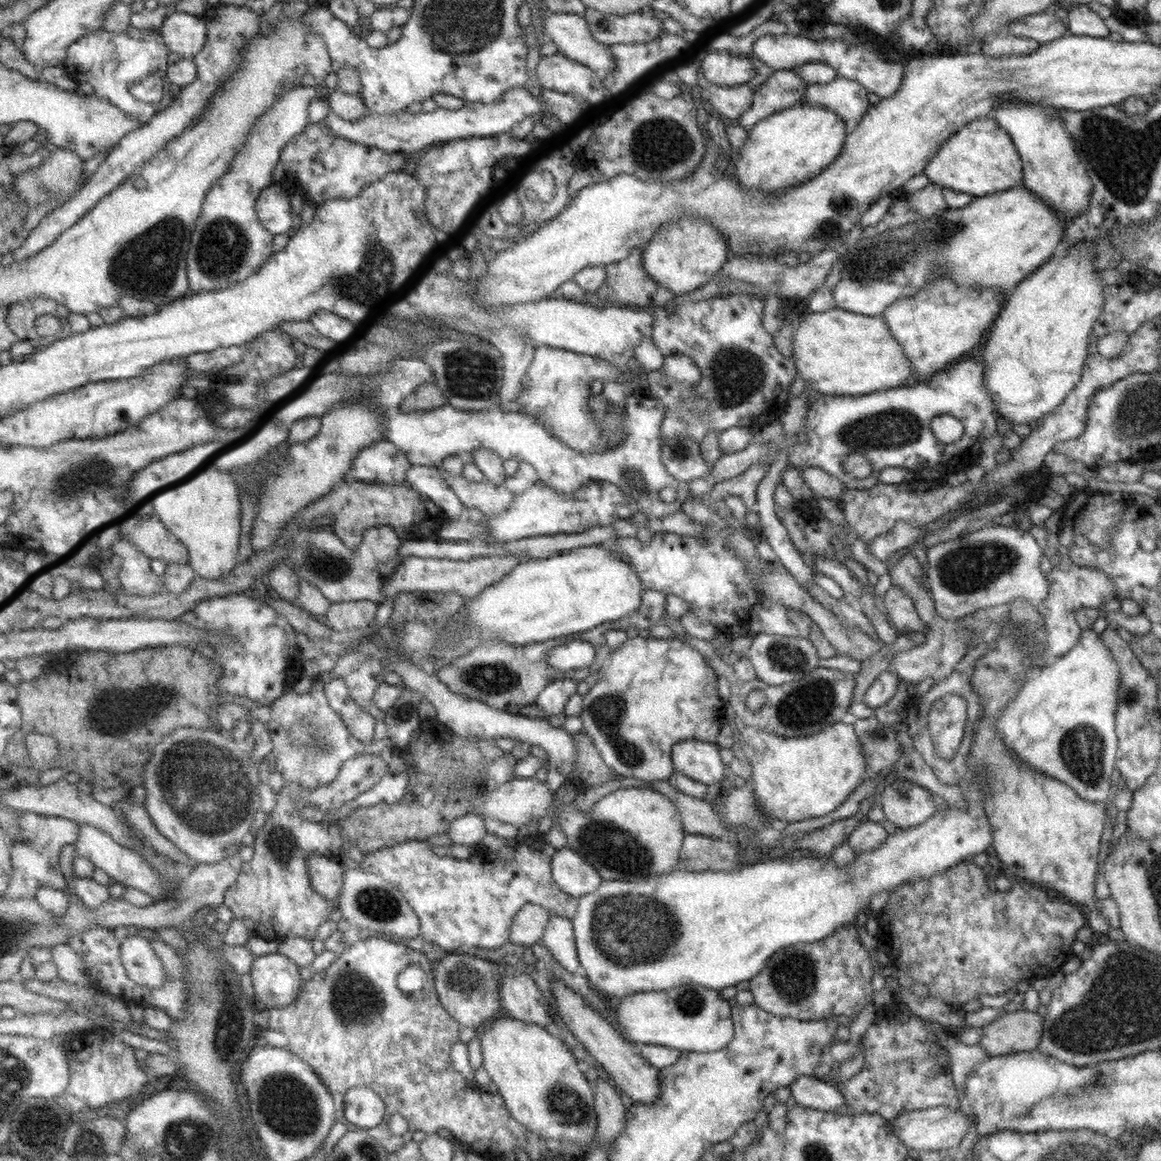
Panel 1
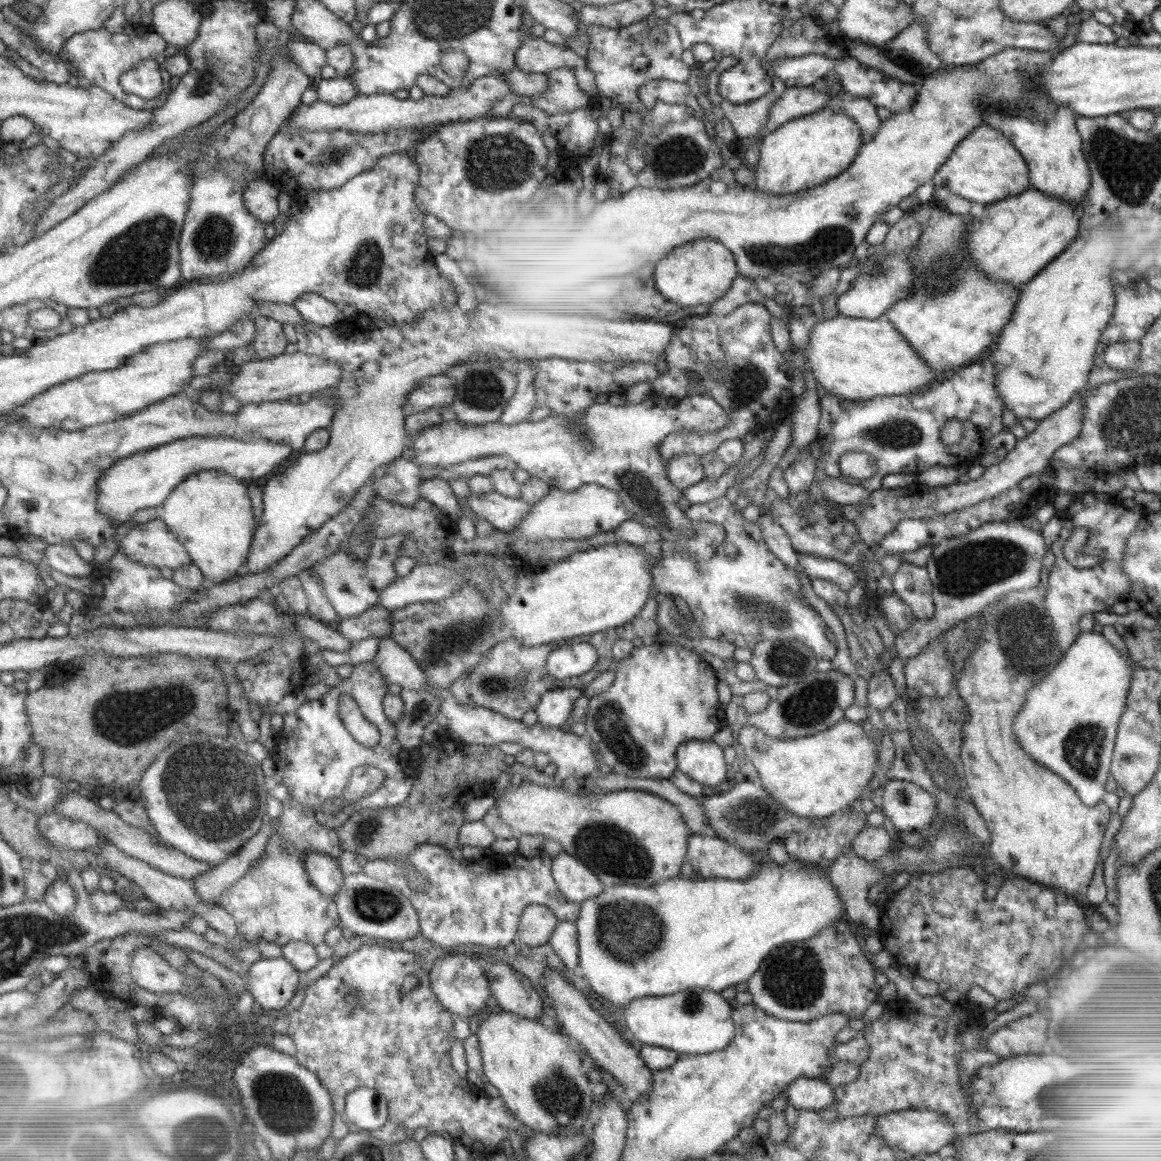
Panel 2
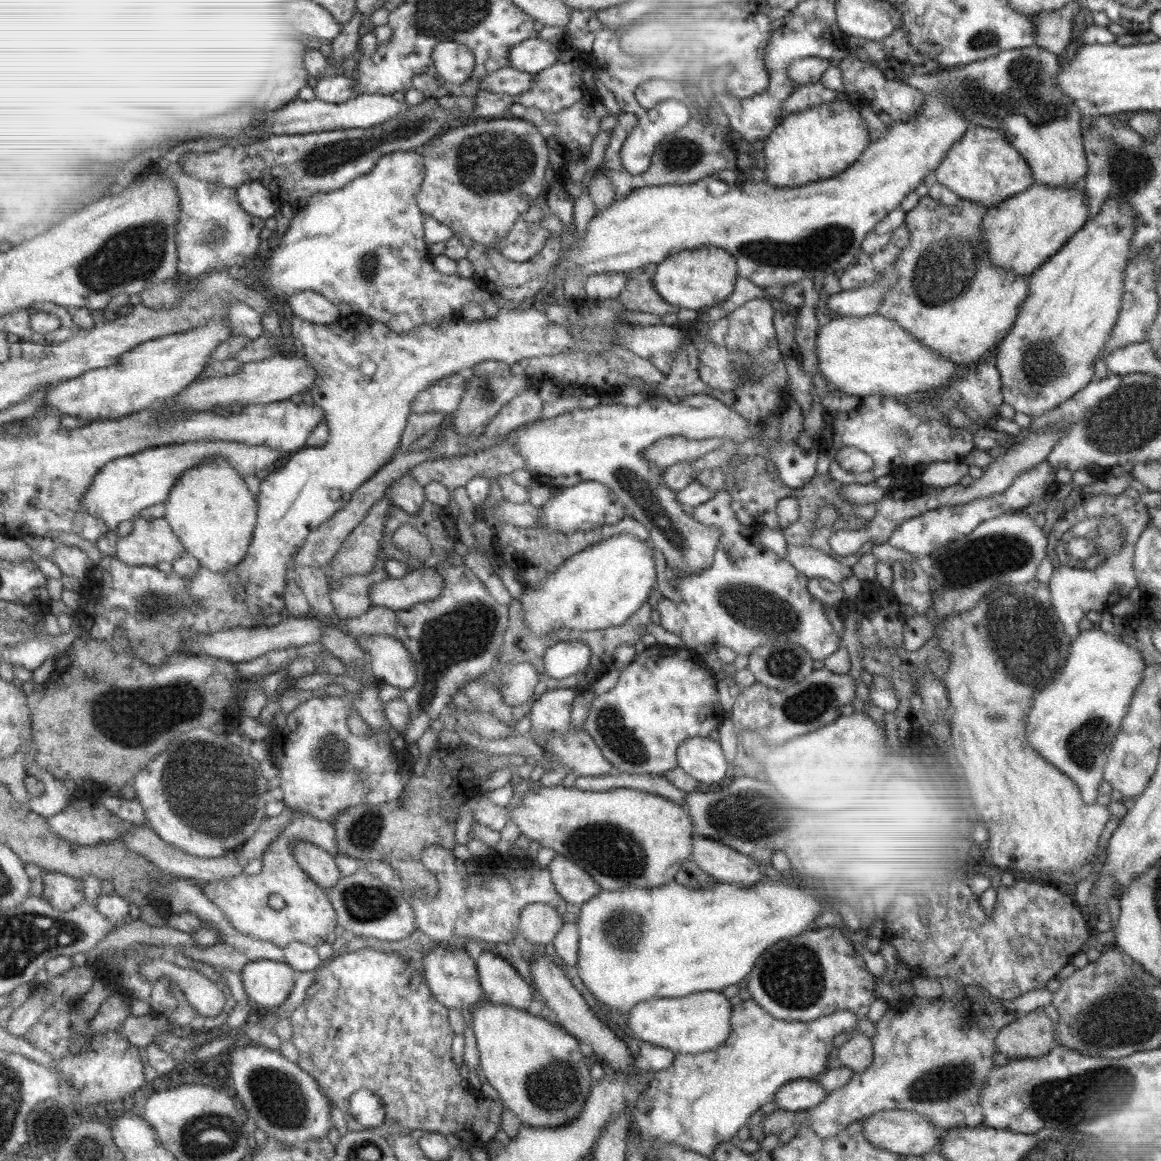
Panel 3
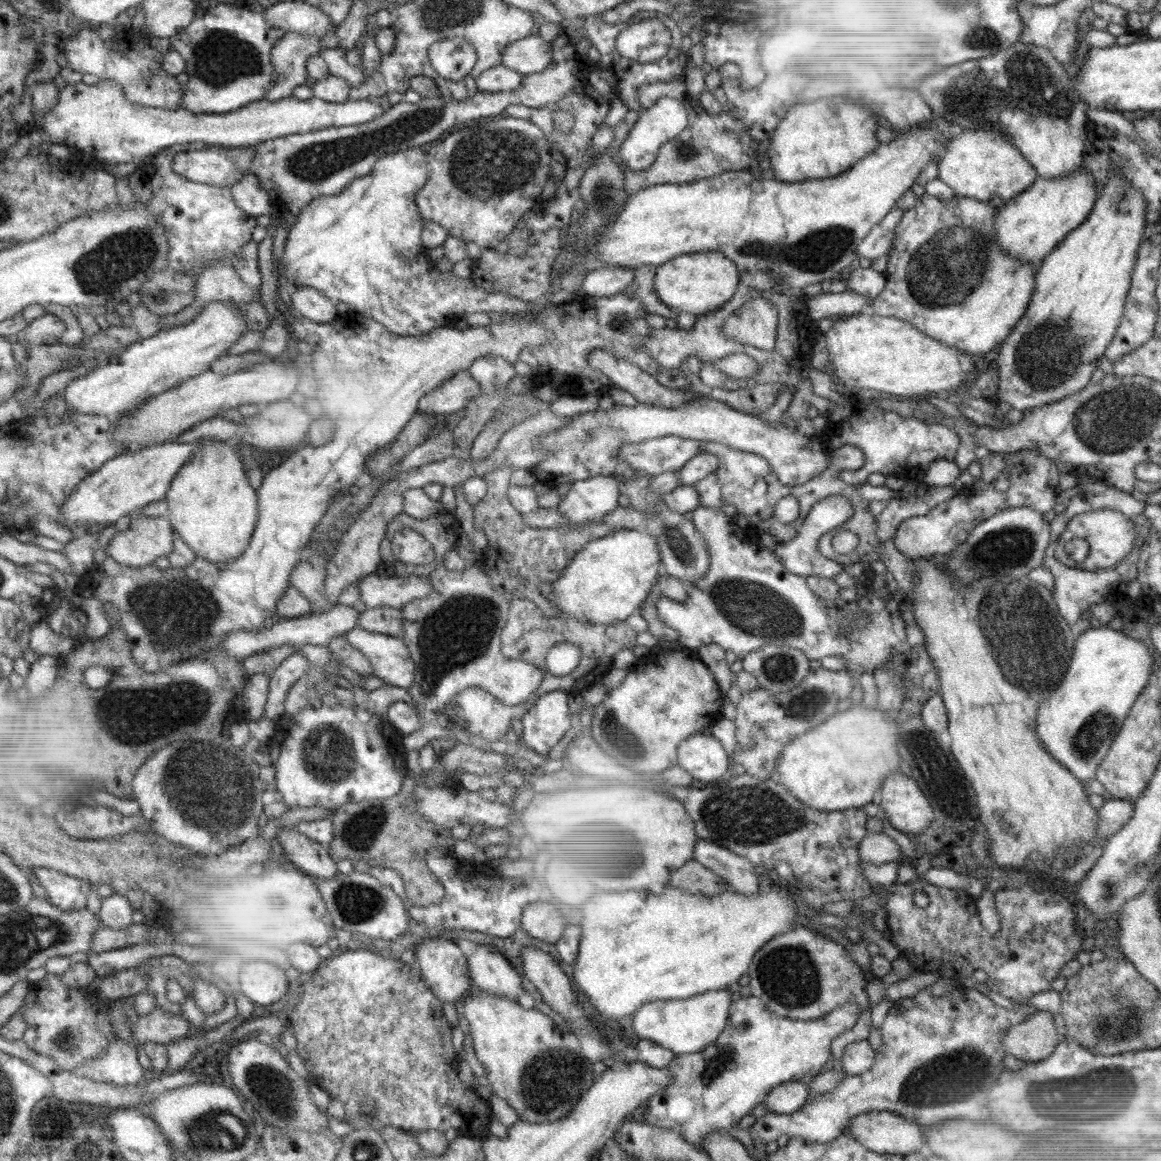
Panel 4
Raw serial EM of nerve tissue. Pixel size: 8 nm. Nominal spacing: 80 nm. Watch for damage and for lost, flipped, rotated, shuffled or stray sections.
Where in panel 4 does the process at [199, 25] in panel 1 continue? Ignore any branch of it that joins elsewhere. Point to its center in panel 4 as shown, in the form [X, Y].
[167, 11]

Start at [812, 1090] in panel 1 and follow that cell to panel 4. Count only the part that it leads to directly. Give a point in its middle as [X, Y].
[789, 1097]

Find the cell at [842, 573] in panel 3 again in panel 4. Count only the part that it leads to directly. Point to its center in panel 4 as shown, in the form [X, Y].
[801, 557]

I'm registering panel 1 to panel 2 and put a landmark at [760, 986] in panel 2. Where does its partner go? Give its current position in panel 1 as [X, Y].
[759, 985]

